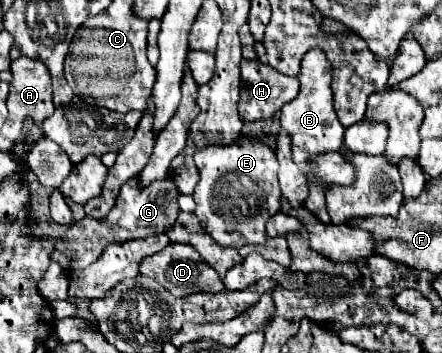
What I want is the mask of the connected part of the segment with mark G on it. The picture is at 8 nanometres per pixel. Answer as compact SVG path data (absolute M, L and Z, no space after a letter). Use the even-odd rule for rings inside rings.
M167 178L165 182L155 182L149 186L149 190L137 190L137 180L129 180L121 186L121 192L117 196L115 206L103 219L95 219L85 216L83 220L77 220L69 226L63 238L55 242L55 248L51 252L51 260L59 262L65 270L77 270L93 264L103 248L111 242L127 242L127 240L139 240L147 236L161 234L165 228L173 226L179 206L177 206L177 188L173 186L173 180Z

